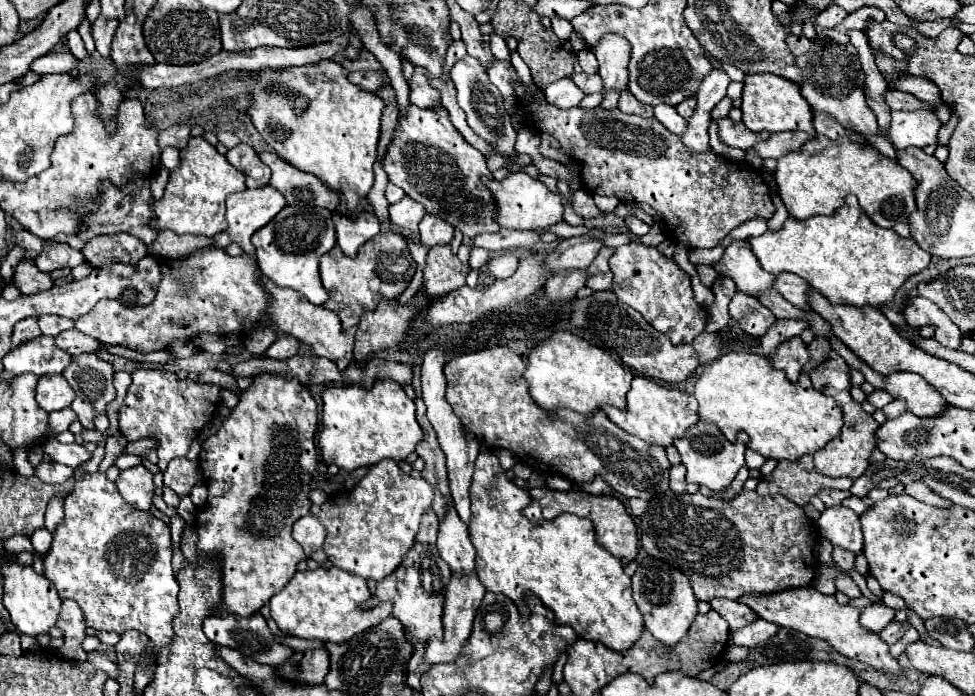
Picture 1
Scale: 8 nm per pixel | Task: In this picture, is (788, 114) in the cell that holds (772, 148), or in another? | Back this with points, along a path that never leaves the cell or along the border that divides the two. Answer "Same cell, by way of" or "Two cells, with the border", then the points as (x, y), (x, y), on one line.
Two cells, with the border (771, 134), (787, 131), (800, 131), (809, 134), (811, 137)

